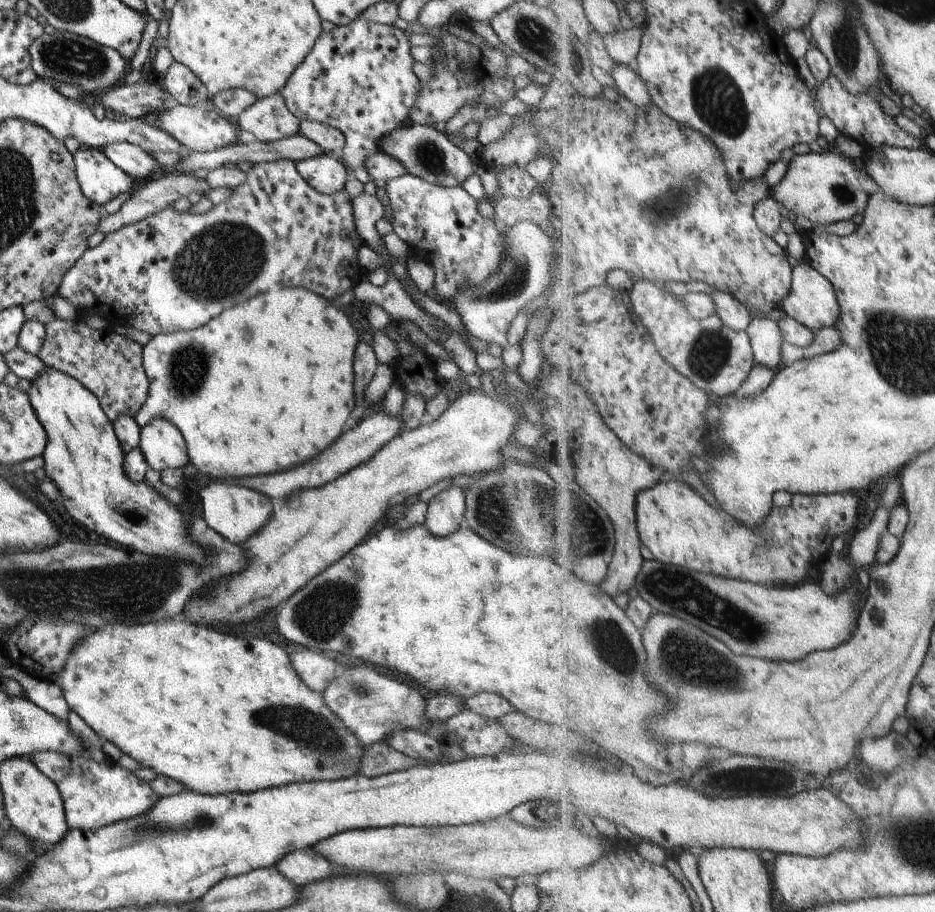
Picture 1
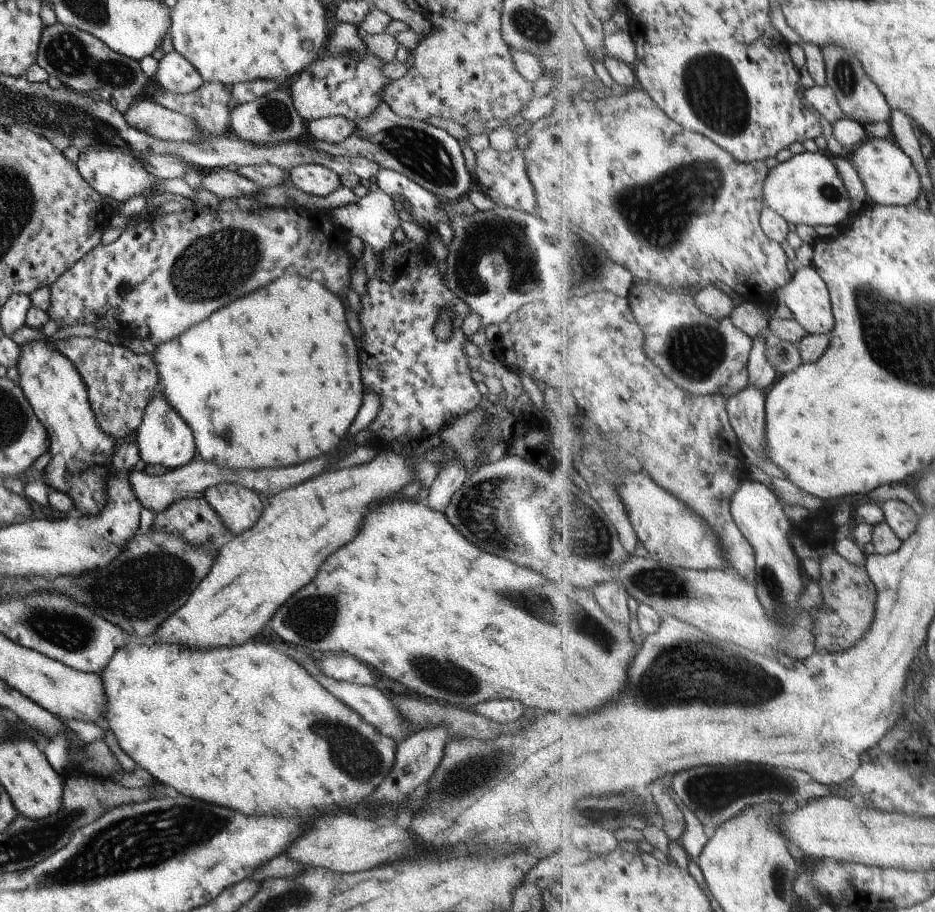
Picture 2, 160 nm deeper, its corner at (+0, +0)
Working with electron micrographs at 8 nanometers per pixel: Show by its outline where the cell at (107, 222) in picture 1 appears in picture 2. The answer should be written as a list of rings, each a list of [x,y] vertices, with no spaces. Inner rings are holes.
[[[224,169],[200,171],[200,188],[224,198],[250,197],[259,193],[260,188],[248,178],[235,171]]]

